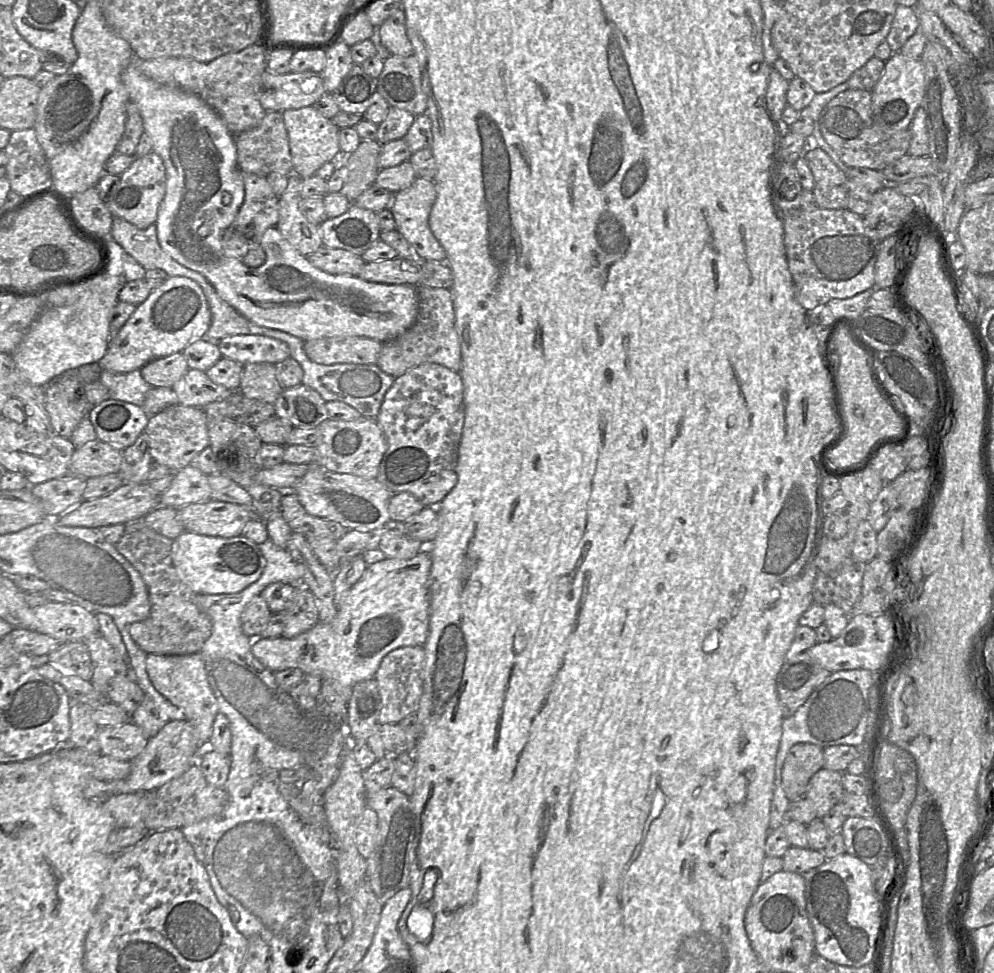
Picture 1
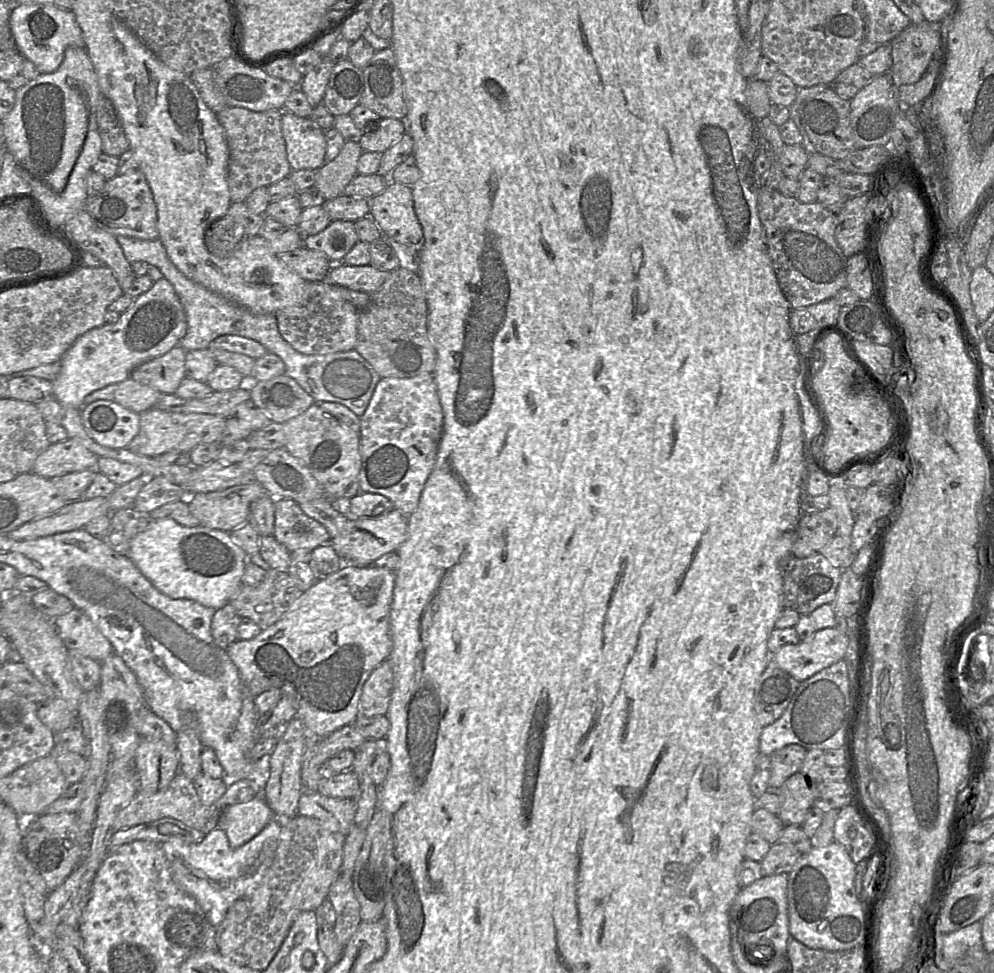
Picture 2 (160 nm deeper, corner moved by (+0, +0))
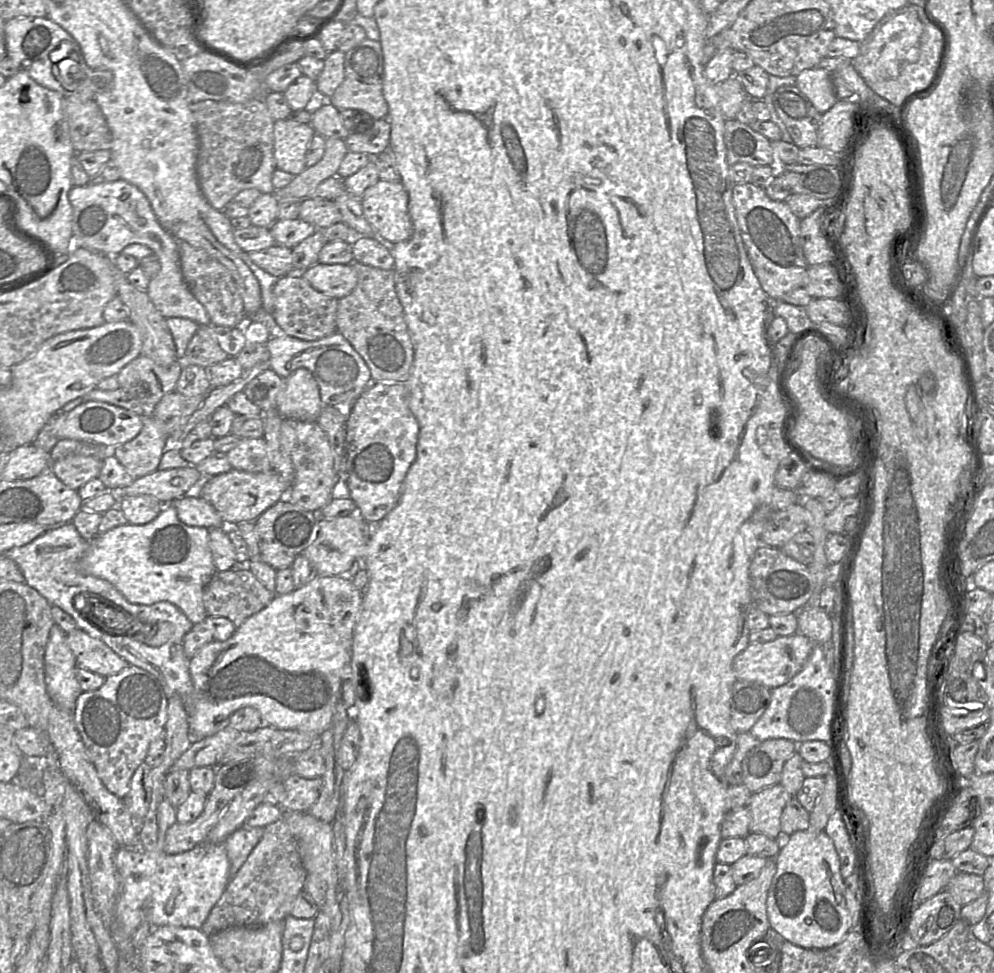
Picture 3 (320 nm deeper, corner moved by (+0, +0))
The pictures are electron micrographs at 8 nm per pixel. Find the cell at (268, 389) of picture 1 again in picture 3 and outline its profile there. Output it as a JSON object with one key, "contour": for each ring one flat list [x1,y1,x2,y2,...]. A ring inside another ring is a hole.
{"contour":[[200,326,187,345,183,356,184,365,197,365,209,369,229,356,219,346,214,326]]}

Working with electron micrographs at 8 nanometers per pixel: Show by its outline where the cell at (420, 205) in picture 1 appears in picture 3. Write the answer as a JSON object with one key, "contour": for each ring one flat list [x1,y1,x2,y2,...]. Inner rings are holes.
{"contour":[[379,180,361,197,366,220,375,234,387,244,409,239,413,225,408,211,409,196,401,182]]}

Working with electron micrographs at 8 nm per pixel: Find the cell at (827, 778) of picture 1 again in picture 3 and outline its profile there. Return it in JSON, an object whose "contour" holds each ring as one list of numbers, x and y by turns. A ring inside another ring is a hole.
{"contour":[[781,784,753,793,747,806,751,820,749,832,763,834,772,839,781,839,780,818,791,795]]}

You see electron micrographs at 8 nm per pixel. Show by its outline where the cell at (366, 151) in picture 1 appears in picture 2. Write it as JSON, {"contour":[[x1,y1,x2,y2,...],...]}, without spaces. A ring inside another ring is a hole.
{"contour":[[346,141,340,153,317,170,313,187,319,190,326,200,342,195,344,188,358,174,357,164,362,153,363,150,359,143]]}

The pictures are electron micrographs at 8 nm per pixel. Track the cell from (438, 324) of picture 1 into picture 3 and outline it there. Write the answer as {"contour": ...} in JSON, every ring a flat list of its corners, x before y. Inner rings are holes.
{"contour":[[357,261,350,263,355,269,358,282,354,290,338,300,336,314,337,331,347,339,357,353,363,358,370,369,373,383,378,382,405,382,414,360,414,347,404,319,402,305,395,289,394,270,383,270]]}

